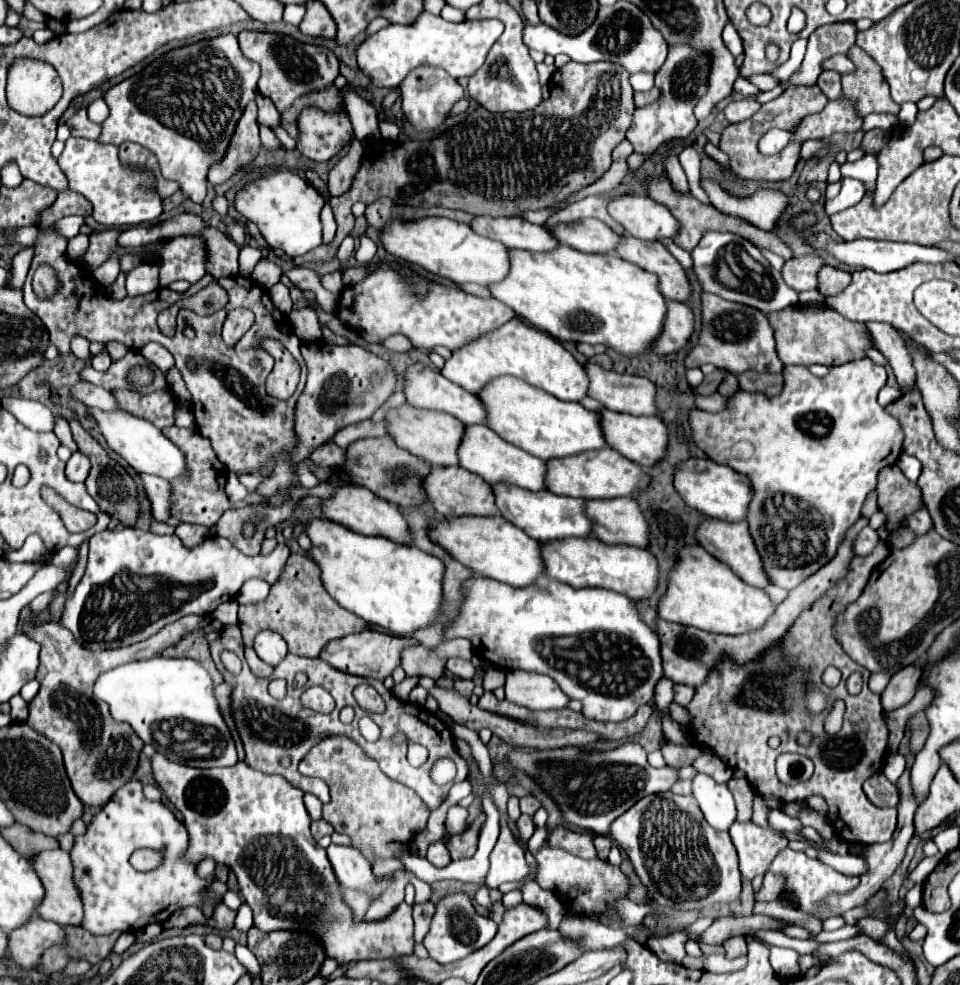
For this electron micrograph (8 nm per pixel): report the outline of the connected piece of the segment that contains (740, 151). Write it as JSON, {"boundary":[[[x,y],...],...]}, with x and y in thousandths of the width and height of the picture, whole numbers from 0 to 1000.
{"boundary":[[[826,88],[816,92],[809,101],[797,105],[782,121],[774,123],[774,125],[766,125],[759,127],[753,137],[751,137],[751,153],[757,155],[759,159],[759,170],[778,182],[786,182],[786,184],[814,184],[814,182],[822,182],[824,176],[828,174],[828,168],[832,163],[832,153],[834,153],[834,145],[822,145],[818,147],[818,151],[805,159],[797,159],[791,151],[789,151],[789,143],[803,131],[803,129],[811,129],[818,131],[822,135],[830,133],[832,123],[836,123],[841,117],[853,115],[861,105],[861,98],[857,96],[857,92],[853,88]]]}

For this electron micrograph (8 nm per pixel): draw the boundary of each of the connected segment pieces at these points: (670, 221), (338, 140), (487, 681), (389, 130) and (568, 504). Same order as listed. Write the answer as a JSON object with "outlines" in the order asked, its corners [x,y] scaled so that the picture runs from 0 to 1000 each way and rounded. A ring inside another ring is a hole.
{"outlines":[[[[655,198],[634,204],[634,218],[651,230],[651,237],[666,243],[699,243],[707,235],[707,226],[699,214],[674,198]]],[[[361,84],[357,90],[353,90],[355,94],[355,115],[347,115],[347,113],[334,113],[334,111],[316,111],[311,115],[311,121],[309,121],[309,131],[311,131],[311,139],[309,139],[309,153],[314,153],[316,159],[324,161],[324,163],[343,163],[345,159],[349,159],[359,147],[364,147],[368,143],[368,129],[366,129],[366,123],[364,123],[364,117],[359,113],[359,96],[364,94],[370,94],[374,96],[376,101],[380,103],[389,103],[389,94],[384,90],[378,90],[378,88],[372,88],[368,84]]],[[[514,675],[507,677],[505,687],[503,687],[503,699],[514,702],[514,699],[518,699],[518,697],[524,697],[524,693],[526,693],[526,683],[524,683],[522,679],[514,677]]],[[[399,123],[395,129],[397,129],[397,137],[399,137],[399,141],[403,141],[403,143],[414,143],[416,129],[414,129],[411,125],[407,125],[407,123]]],[[[520,488],[514,492],[514,501],[518,505],[520,521],[534,533],[539,533],[543,539],[547,539],[551,545],[559,549],[570,547],[586,547],[586,545],[614,545],[616,543],[616,531],[607,521],[607,507],[599,505],[586,505],[576,503],[572,498],[568,501],[555,501],[551,496],[539,496],[536,492],[526,492],[526,488]]]]}

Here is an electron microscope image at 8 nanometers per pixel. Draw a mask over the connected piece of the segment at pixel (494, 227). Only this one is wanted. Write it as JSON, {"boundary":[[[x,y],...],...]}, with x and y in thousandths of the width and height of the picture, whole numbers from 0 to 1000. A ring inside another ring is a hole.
{"boundary":[[[497,218],[489,226],[489,230],[509,243],[522,245],[530,253],[547,253],[547,255],[574,255],[582,251],[576,239],[564,230],[555,228],[543,220],[505,220]]]}

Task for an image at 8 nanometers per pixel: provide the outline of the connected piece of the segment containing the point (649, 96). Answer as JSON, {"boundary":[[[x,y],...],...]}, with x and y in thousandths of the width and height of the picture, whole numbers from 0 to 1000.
{"boundary":[[[680,88],[675,93],[660,93],[660,105],[663,109],[670,109],[686,99],[688,92]]]}

